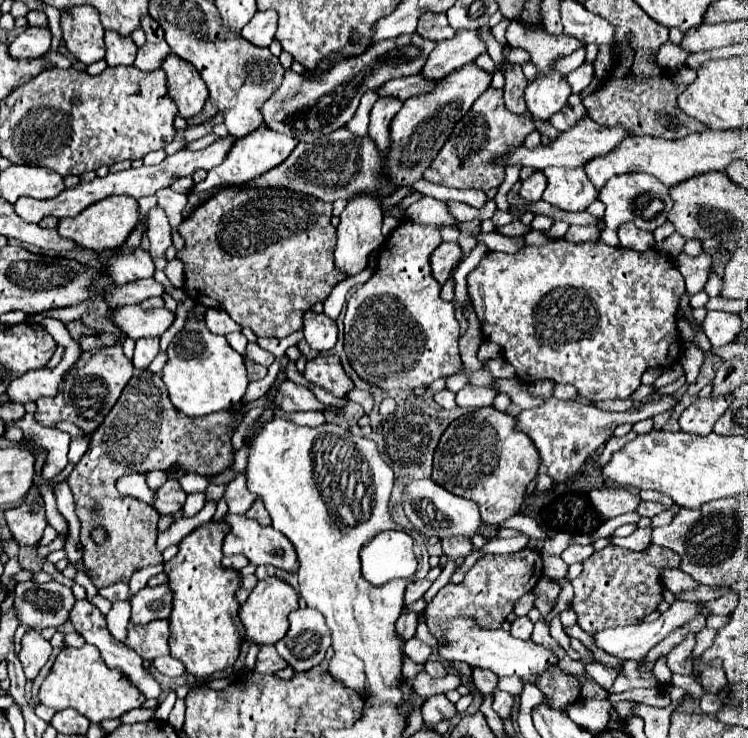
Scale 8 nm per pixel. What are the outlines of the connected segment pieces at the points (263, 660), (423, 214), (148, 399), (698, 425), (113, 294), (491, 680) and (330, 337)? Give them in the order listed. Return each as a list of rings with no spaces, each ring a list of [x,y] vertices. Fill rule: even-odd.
[[[262,646],[258,652],[254,670],[260,674],[278,674],[286,666],[288,666],[286,660],[276,652],[274,646]]]
[[[428,196],[410,204],[404,212],[404,218],[420,222],[420,224],[434,224],[434,226],[442,226],[442,224],[452,226],[452,224],[456,224],[456,220],[448,214],[446,204],[436,200],[436,198],[428,198]]]
[[[142,370],[130,378],[122,396],[118,398],[118,404],[114,404],[110,416],[106,416],[102,428],[98,428],[98,432],[90,436],[86,454],[74,466],[72,474],[66,480],[72,488],[76,514],[82,524],[82,562],[86,566],[88,578],[96,588],[128,582],[136,570],[162,562],[162,554],[156,550],[156,524],[160,518],[158,512],[146,502],[130,496],[120,496],[114,486],[116,478],[139,469],[147,474],[155,469],[168,472],[172,468],[184,468],[186,472],[214,478],[234,464],[232,422],[242,416],[238,408],[240,404],[210,416],[190,418],[174,408],[160,374]],[[112,456],[147,457],[136,467],[136,464],[126,466],[113,461]],[[94,528],[104,528],[108,532],[110,538],[106,544],[98,546],[92,542],[90,532]]]
[[[722,396],[718,400],[714,398],[704,398],[704,400],[696,400],[694,404],[690,404],[682,416],[680,416],[680,428],[688,434],[698,434],[698,436],[708,436],[716,424],[716,420],[726,412],[726,408],[730,406],[732,398],[730,396]]]
[[[148,278],[148,280],[136,280],[136,282],[130,282],[126,286],[116,286],[114,288],[106,288],[106,302],[108,306],[124,306],[124,304],[138,304],[146,298],[152,298],[152,296],[162,296],[164,294],[164,286],[158,284],[154,278]]]
[[[474,668],[474,684],[484,694],[494,694],[498,690],[498,676],[494,672],[486,672],[480,668]]]
[[[314,310],[304,312],[304,338],[316,352],[328,352],[334,348],[338,336],[336,322],[326,314],[318,314]]]

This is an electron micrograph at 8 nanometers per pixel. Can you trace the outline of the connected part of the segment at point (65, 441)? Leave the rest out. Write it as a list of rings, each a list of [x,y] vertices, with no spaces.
[[[26,412],[20,420],[16,420],[12,424],[22,428],[26,440],[34,440],[34,444],[40,444],[46,448],[47,458],[42,475],[47,480],[56,478],[56,475],[62,472],[64,466],[68,464],[66,454],[68,454],[70,436],[66,432],[60,432],[58,428],[40,426],[30,412]]]

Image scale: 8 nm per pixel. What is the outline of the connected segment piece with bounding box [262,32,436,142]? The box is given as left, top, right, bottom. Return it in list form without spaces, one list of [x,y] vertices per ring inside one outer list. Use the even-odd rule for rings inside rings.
[[[412,32],[394,40],[384,40],[382,44],[374,44],[374,48],[368,48],[364,54],[354,56],[354,60],[338,64],[338,68],[334,68],[326,80],[310,80],[310,84],[302,84],[302,76],[288,70],[278,92],[262,106],[262,114],[272,130],[294,136],[300,142],[314,142],[318,136],[326,136],[346,126],[358,108],[360,96],[366,90],[380,88],[394,78],[420,74],[434,46],[436,42],[422,38],[418,32]],[[282,96],[294,96],[294,100],[290,100],[290,104],[282,104]]]

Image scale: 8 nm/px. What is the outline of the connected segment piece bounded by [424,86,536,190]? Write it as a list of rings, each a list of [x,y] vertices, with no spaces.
[[[492,86],[480,94],[480,98],[474,102],[468,114],[454,126],[454,132],[450,134],[446,146],[434,158],[434,164],[426,170],[424,178],[428,182],[450,188],[478,188],[478,190],[490,190],[502,184],[504,168],[494,168],[490,160],[494,156],[500,156],[502,152],[508,152],[508,148],[522,144],[526,134],[536,130],[530,118],[518,116],[506,108],[502,94],[504,94],[502,90]]]

